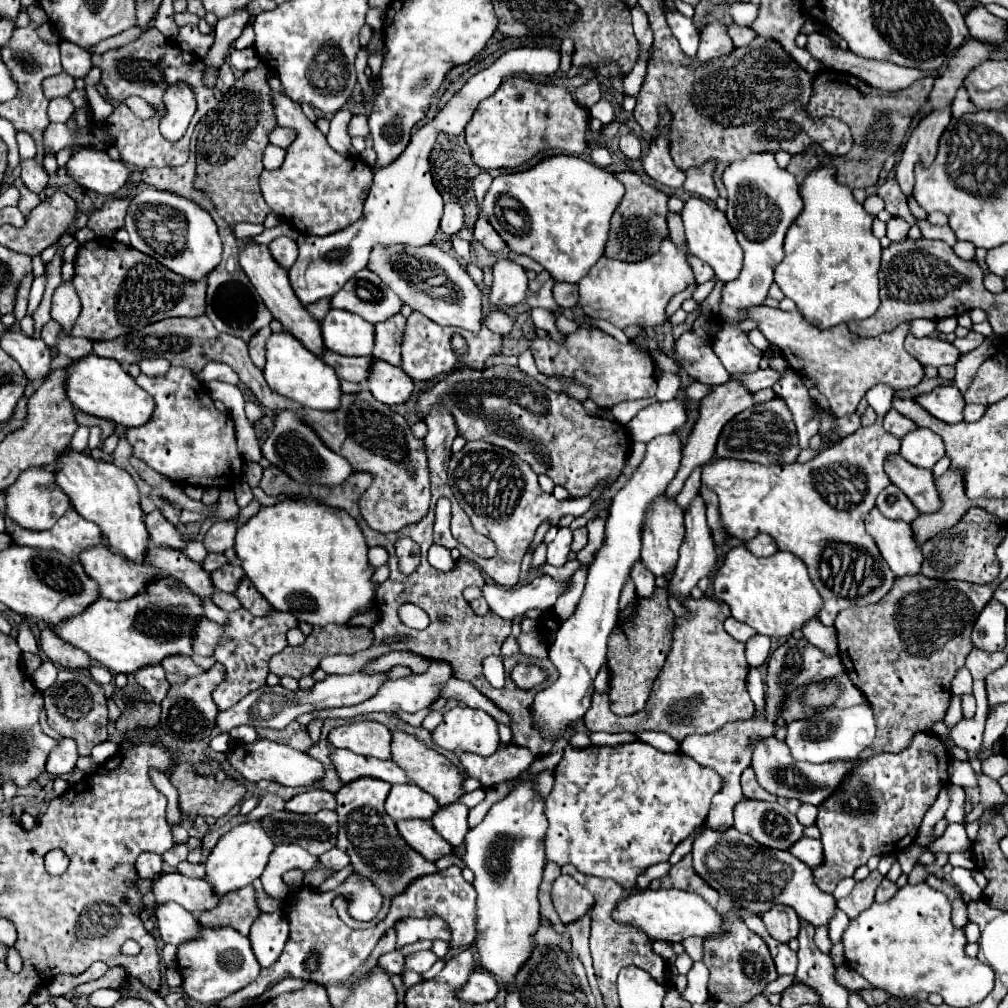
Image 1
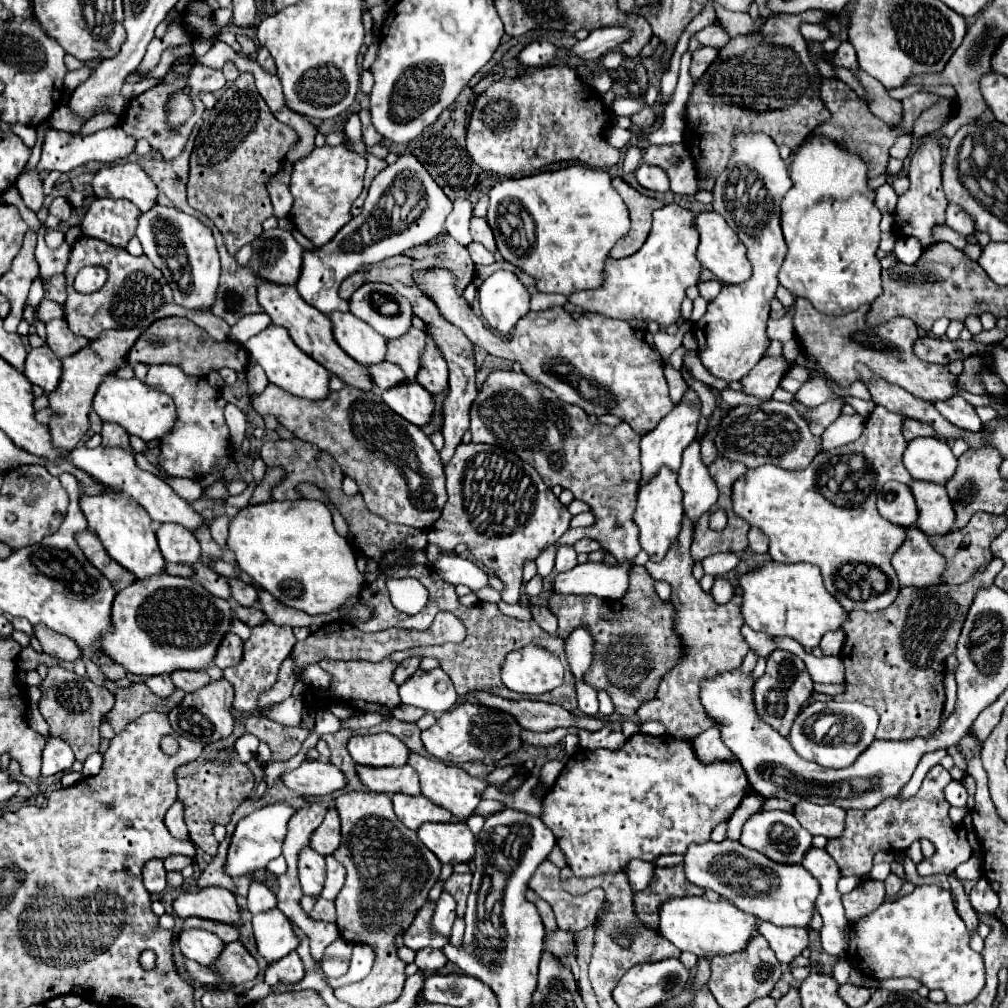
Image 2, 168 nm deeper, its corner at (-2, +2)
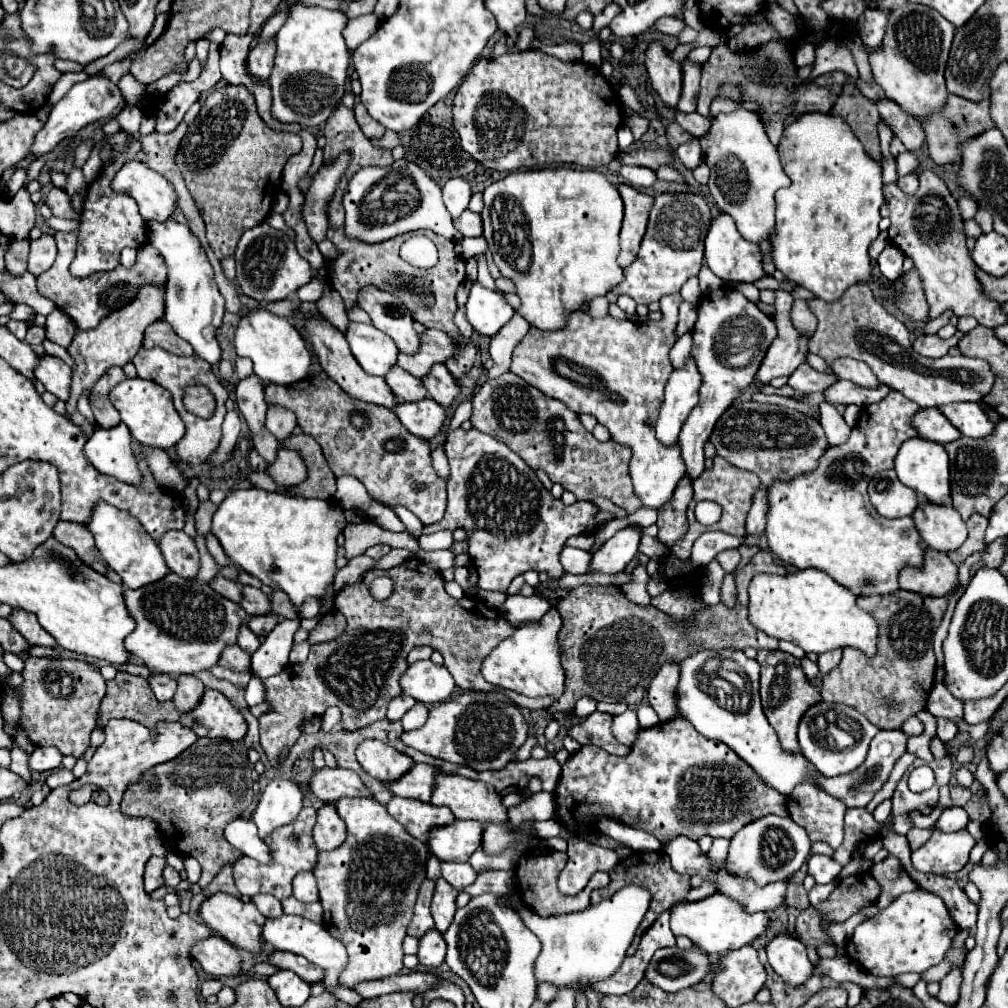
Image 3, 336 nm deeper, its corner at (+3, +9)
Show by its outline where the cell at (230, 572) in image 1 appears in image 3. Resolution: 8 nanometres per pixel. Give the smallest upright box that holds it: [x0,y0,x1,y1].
[240,587,272,615]

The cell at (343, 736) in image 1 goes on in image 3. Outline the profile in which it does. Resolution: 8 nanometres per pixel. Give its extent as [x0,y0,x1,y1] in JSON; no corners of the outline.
[356,739,414,783]

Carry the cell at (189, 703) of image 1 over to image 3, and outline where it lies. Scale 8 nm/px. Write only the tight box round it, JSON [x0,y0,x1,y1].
[180,689,248,741]

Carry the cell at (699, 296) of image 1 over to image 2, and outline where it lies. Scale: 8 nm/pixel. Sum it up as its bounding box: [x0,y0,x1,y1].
[690,296,708,323]

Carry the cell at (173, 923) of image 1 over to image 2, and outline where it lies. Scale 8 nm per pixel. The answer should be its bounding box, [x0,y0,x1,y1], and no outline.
[177,928,223,966]

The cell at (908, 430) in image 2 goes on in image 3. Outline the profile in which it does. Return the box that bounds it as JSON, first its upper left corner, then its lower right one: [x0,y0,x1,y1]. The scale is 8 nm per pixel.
[914,409,962,445]

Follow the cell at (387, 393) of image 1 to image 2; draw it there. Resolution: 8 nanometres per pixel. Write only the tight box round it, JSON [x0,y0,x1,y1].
[381,380,433,426]

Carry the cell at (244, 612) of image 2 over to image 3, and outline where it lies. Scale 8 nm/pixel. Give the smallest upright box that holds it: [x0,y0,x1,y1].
[248,615,278,637]

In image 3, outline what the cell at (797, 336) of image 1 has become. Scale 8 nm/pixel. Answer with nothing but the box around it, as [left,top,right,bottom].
[808,283,996,407]

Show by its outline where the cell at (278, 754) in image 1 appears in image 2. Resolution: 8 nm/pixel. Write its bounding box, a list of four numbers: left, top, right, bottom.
[281,758,345,796]

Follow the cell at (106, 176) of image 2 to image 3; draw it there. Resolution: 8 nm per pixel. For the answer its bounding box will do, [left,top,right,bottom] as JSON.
[112,161,176,221]

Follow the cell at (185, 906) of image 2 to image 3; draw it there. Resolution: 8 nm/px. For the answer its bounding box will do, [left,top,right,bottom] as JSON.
[200,893,266,953]

